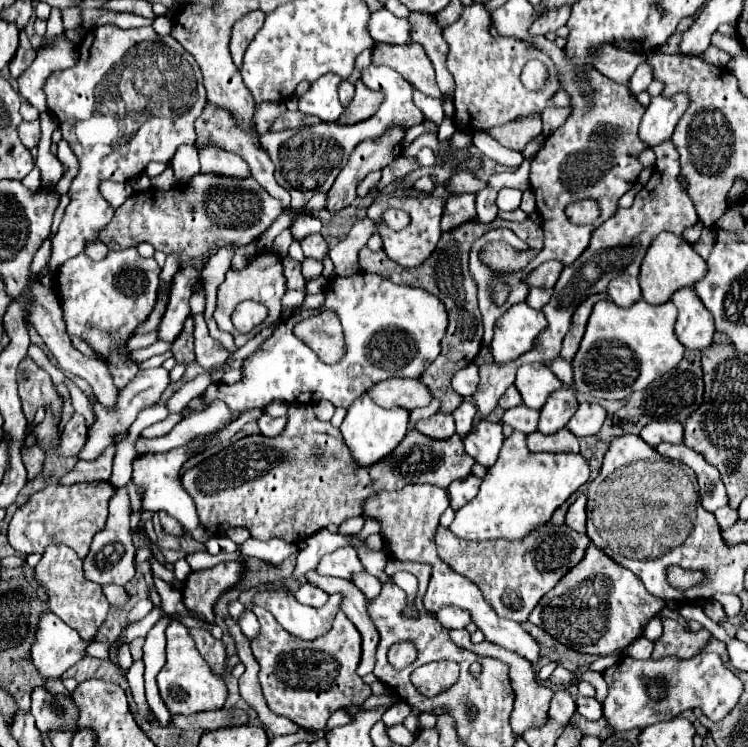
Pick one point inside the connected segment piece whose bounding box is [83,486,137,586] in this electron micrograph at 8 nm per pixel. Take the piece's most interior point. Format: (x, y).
(111, 560)

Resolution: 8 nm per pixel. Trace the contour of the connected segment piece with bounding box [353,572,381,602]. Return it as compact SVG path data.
M365 572L365 574L357 574L357 578L353 578L353 582L355 582L355 586L367 596L369 602L373 602L373 598L377 598L379 592L381 592L379 580L377 580L375 576L367 574L367 572Z

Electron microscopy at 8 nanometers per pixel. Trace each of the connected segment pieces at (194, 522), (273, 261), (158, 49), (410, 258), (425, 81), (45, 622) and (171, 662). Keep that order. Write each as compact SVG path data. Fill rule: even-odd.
M215 430L211 434L205 434L205 436L197 436L193 438L189 444L185 446L179 446L175 450L169 450L169 452L157 452L157 454L147 454L147 456L139 456L133 460L133 476L131 480L135 482L135 488L137 490L143 490L143 510L151 512L159 512L159 510L165 510L169 514L173 514L173 518L177 518L183 526L183 530L195 538L197 542L205 544L209 538L213 538L213 534L209 530L205 530L197 518L197 512L195 512L195 506L193 506L193 500L189 498L189 494L183 490L181 482L179 482L179 470L181 466L197 452L201 452L207 444L207 440L211 440L215 434L219 434L221 430Z
M261 254L255 258L255 264L247 264L241 272L233 272L229 270L227 276L225 276L225 282L219 286L219 294L217 294L217 308L215 308L215 322L221 330L233 334L235 338L235 344L237 346L243 346L247 340L251 340L261 328L273 324L279 316L281 316L281 298L285 294L285 282L283 282L283 266L281 266L281 258L275 256L275 254ZM245 300L253 300L253 302L259 302L259 304L267 304L267 310L269 310L269 316L267 316L267 322L257 326L251 334L241 334L237 332L237 328L233 326L231 322L231 314L233 310L237 308L237 304L245 302Z
M113 24L97 26L87 32L79 44L79 62L73 68L53 74L45 86L45 94L47 110L57 116L59 130L69 142L80 165L68 191L71 201L65 209L57 234L53 236L49 266L57 268L67 258L81 254L85 242L89 238L97 238L97 232L113 218L113 208L109 208L109 202L103 202L99 192L101 182L127 182L129 178L141 174L147 162L169 162L181 144L193 144L193 122L201 116L207 100L201 70L195 58L173 36L159 36L151 26L123 30ZM79 130L89 130L87 146L79 142Z
M421 196L421 198L387 198L387 200L379 200L373 202L367 210L367 216L375 220L377 224L377 234L383 238L383 250L387 252L389 258L393 258L397 264L405 266L405 268L413 268L419 266L421 262L425 262L431 252L437 248L437 242L441 240L441 214L443 214L443 200L439 198L429 198L429 196ZM387 208L401 208L409 214L411 222L409 226L405 226L403 230L393 230L389 226L385 226L381 222L381 216Z
M375 44L373 46L373 64L389 66L397 70L409 84L431 98L439 98L443 102L445 116L453 116L453 102L445 100L441 90L435 84L435 70L425 54L421 44L405 44L405 46L391 46L391 44Z
M51 610L39 614L31 656L45 682L61 680L69 666L77 664L79 658L85 658L85 648L87 644L81 642L79 634Z
M179 622L169 624L167 662L157 676L157 686L159 686L161 698L171 714L193 714L193 712L201 712L201 710L217 710L225 704L225 698L227 698L225 682L221 680L221 676L217 678L217 674L201 658L201 654L195 648L193 638L189 636L189 630Z

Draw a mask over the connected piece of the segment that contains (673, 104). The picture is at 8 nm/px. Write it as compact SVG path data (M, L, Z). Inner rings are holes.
M685 92L669 98L663 94L651 98L651 104L639 126L639 138L649 146L655 146L657 142L671 138L681 114L687 108L689 108L689 94Z

